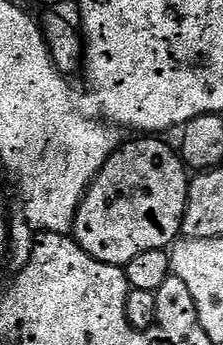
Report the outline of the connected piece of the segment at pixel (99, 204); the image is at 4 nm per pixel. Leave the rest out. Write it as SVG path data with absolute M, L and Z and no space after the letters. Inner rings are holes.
M134 138L134 141L123 143L108 158L108 162L104 162L104 166L100 170L100 174L96 174L96 178L90 183L90 188L86 192L86 197L80 202L78 213L74 219L73 238L79 246L88 254L92 254L92 258L96 258L100 262L108 262L125 266L132 262L132 258L136 258L141 252L148 250L156 250L157 248L166 250L173 245L174 241L179 239L182 230L182 215L186 212L186 201L190 198L190 181L191 177L186 176L188 173L187 165L183 163L181 155L177 151L174 152L165 144L162 138Z

